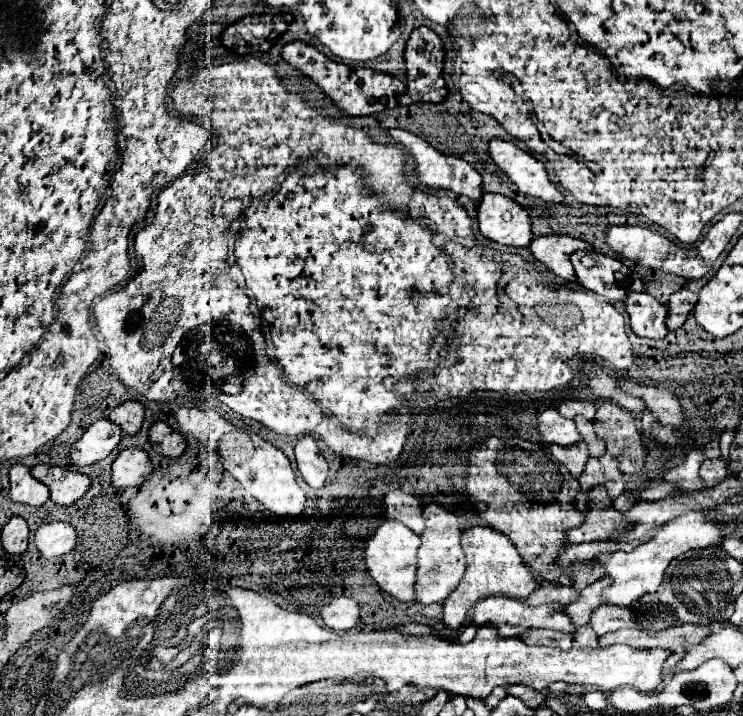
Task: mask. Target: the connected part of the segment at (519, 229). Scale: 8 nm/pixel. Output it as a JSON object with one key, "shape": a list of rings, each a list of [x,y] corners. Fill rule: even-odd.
{"shape":[[[485,193],[479,203],[477,219],[481,233],[501,245],[529,247],[533,241],[529,213],[505,195]]]}

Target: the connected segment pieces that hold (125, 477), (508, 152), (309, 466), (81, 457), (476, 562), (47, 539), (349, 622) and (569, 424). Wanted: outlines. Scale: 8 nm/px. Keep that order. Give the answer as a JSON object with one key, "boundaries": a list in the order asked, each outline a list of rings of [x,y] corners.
{"boundaries":[[[[125,449],[113,463],[113,485],[119,489],[139,487],[153,471],[151,459],[143,449]]],[[[493,139],[489,147],[493,161],[507,173],[507,177],[511,177],[521,193],[539,197],[547,203],[565,203],[563,193],[549,179],[543,161],[535,159],[531,153],[519,149],[511,141]]],[[[309,435],[299,439],[299,443],[295,445],[295,457],[297,457],[297,469],[299,469],[301,477],[313,489],[321,489],[325,485],[329,465],[325,461],[325,457],[321,455],[315,439]]],[[[109,419],[93,423],[83,437],[71,447],[71,459],[75,465],[91,465],[105,459],[121,441],[123,431]]],[[[473,527],[461,535],[461,545],[467,557],[467,569],[457,589],[445,601],[447,607],[443,607],[443,625],[447,629],[451,631],[461,629],[465,625],[467,611],[471,609],[471,605],[485,597],[505,595],[513,599],[527,599],[535,591],[537,587],[535,577],[531,575],[529,567],[523,563],[515,545],[503,533],[491,527]]],[[[61,521],[39,527],[37,533],[33,535],[33,539],[43,557],[67,555],[75,549],[75,543],[77,543],[75,527],[71,523],[61,523]]],[[[335,597],[329,605],[321,607],[321,619],[327,627],[335,631],[349,631],[357,625],[361,625],[359,605],[351,597]]],[[[547,409],[539,415],[539,433],[547,443],[557,443],[557,445],[575,445],[581,435],[577,431],[577,425],[573,419],[567,419],[559,415],[557,409]]]]}

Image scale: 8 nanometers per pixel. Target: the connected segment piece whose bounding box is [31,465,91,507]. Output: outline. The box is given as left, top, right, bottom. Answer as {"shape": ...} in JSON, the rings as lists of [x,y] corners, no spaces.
{"shape":[[[35,465],[31,473],[49,485],[51,491],[51,501],[57,505],[73,505],[77,503],[91,487],[91,479],[83,473],[73,473],[63,467],[53,467],[53,465]]]}

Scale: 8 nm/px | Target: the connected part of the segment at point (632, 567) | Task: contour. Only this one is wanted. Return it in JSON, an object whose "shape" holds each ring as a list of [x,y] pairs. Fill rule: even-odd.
{"shape":[[[689,511],[687,515],[663,525],[651,541],[635,547],[633,551],[629,551],[629,553],[617,551],[611,555],[601,555],[599,561],[595,561],[595,563],[603,565],[605,573],[609,573],[613,577],[613,585],[605,589],[603,597],[615,605],[629,605],[629,607],[637,605],[637,601],[643,595],[657,591],[657,587],[661,585],[665,571],[673,559],[677,559],[679,555],[683,555],[691,549],[715,547],[723,541],[723,537],[725,537],[725,531],[721,529],[721,523],[717,521],[717,517],[711,517],[701,511]]]}

